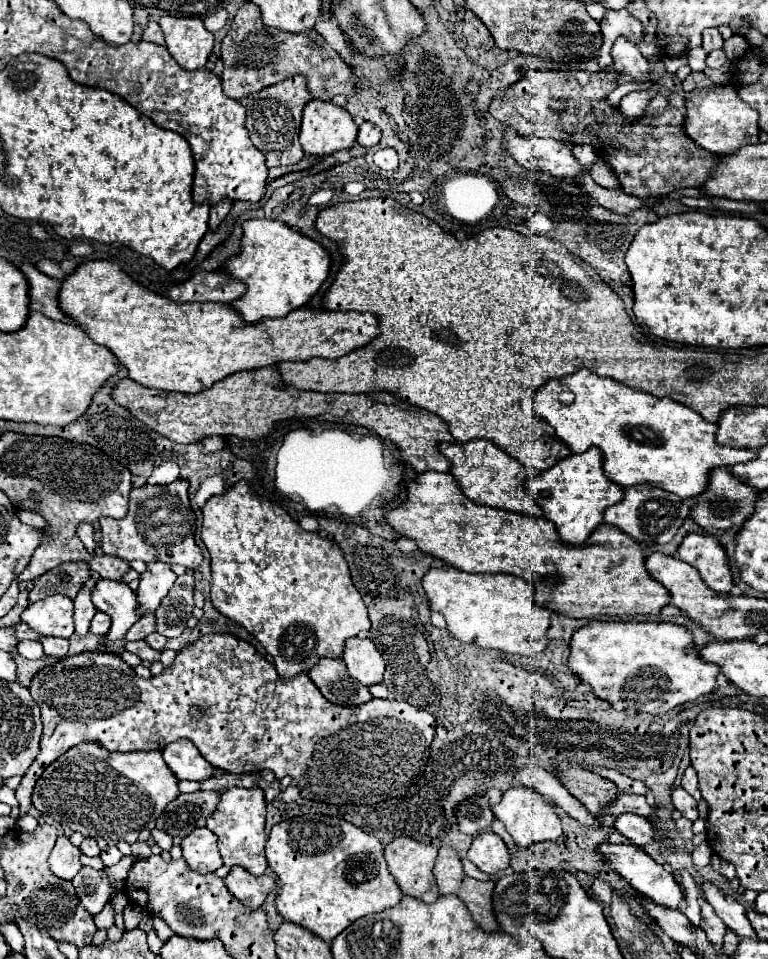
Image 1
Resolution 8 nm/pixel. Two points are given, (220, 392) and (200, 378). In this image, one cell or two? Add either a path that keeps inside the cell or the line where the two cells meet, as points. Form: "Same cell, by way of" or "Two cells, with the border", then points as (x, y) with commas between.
Two cells, with the border (128, 377), (148, 388), (192, 395), (211, 388), (216, 382), (232, 374), (277, 365)

